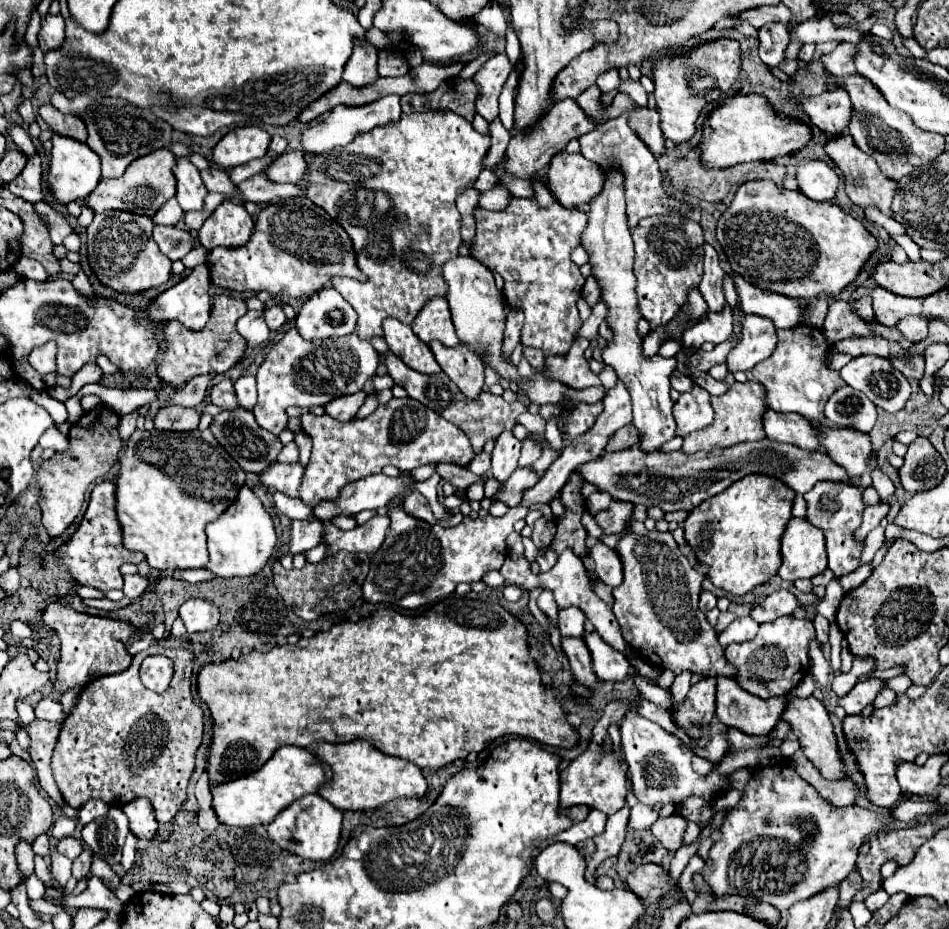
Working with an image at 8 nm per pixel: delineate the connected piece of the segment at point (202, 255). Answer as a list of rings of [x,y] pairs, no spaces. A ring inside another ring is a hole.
[[[196,245],[188,255],[184,255],[182,263],[184,263],[186,269],[194,269],[200,263],[206,263],[206,257],[208,257],[208,249],[204,249],[202,245]]]

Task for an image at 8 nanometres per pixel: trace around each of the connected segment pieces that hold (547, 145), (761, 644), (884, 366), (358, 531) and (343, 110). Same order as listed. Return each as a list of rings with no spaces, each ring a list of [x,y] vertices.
[[[564,99],[560,103],[556,103],[554,107],[548,109],[548,115],[544,115],[544,119],[540,119],[540,123],[536,123],[536,127],[532,127],[532,131],[524,131],[526,135],[512,135],[510,145],[506,149],[506,163],[504,169],[506,173],[518,177],[518,179],[538,179],[550,159],[560,153],[570,139],[576,139],[588,131],[592,131],[596,127],[596,123],[586,117],[586,113],[580,109],[580,105],[574,99]]]
[[[778,617],[770,623],[760,625],[760,631],[754,639],[744,643],[732,643],[726,647],[728,661],[738,669],[738,685],[762,699],[786,695],[792,691],[802,677],[806,675],[810,667],[808,659],[808,641],[814,639],[814,625],[806,619],[794,619],[794,617]]]
[[[876,355],[854,357],[840,369],[840,377],[846,385],[862,391],[876,407],[888,413],[904,409],[912,393],[908,379],[904,379],[904,375],[898,373],[888,359]]]
[[[372,517],[370,521],[356,525],[350,531],[338,529],[334,523],[324,523],[324,539],[322,543],[328,547],[326,557],[334,557],[338,551],[350,551],[350,553],[368,553],[374,555],[388,531],[390,517]]]
[[[388,95],[388,97],[382,97],[380,101],[360,105],[360,107],[334,107],[332,113],[326,115],[324,123],[318,123],[318,125],[310,127],[308,131],[304,131],[302,147],[304,147],[304,151],[308,151],[312,155],[328,153],[338,145],[346,145],[348,141],[352,141],[352,137],[356,137],[362,131],[372,131],[374,127],[382,127],[382,125],[398,121],[400,115],[402,115],[402,109],[400,109],[400,97],[398,95]]]

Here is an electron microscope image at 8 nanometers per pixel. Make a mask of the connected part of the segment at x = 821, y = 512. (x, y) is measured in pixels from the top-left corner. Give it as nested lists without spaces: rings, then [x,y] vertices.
[[[822,481],[816,483],[816,487],[812,487],[812,491],[804,493],[804,499],[808,503],[808,511],[806,511],[806,519],[822,529],[824,539],[826,539],[826,553],[828,553],[828,567],[834,571],[834,575],[848,575],[852,571],[858,569],[858,559],[860,559],[860,551],[862,551],[862,543],[854,541],[852,533],[854,529],[862,523],[862,511],[864,511],[864,503],[862,503],[862,491],[856,487],[848,487],[846,483],[830,483],[830,481]]]

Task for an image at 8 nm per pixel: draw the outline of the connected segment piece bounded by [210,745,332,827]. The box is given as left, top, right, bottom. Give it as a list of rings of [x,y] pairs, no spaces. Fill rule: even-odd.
[[[284,745],[274,753],[274,757],[268,763],[264,763],[252,775],[244,775],[240,779],[234,779],[232,783],[210,785],[212,809],[218,817],[218,821],[228,827],[268,825],[294,799],[298,799],[306,793],[316,793],[318,787],[330,779],[332,779],[330,767],[326,763],[318,761],[310,751]]]

